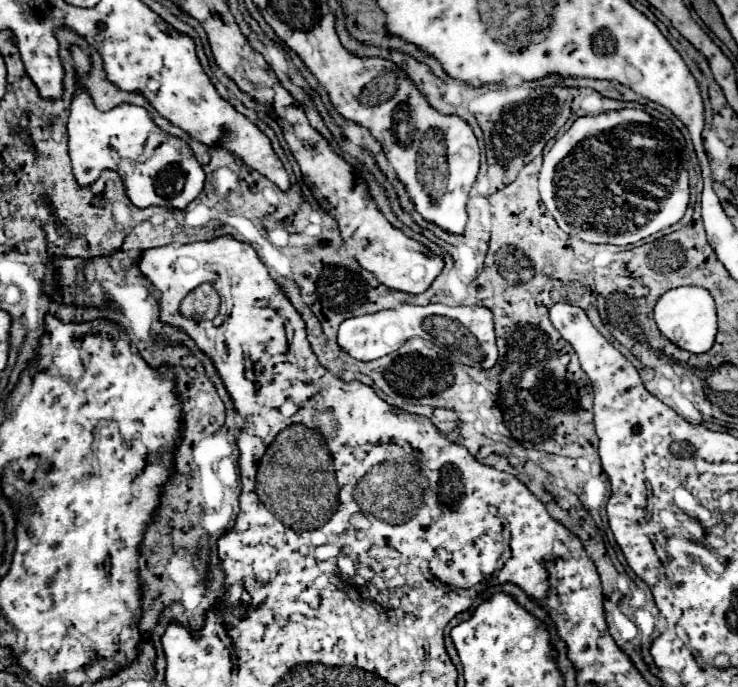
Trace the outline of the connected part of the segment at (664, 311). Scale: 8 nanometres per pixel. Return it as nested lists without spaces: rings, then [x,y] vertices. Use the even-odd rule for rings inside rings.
[[[680,286],[672,288],[660,296],[654,308],[654,320],[660,332],[678,348],[688,350],[692,354],[704,354],[712,348],[716,338],[716,304],[712,294],[702,286]]]

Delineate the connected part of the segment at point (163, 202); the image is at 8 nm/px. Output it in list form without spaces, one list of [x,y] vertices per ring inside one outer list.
[[[70,46],[78,90],[72,96],[70,118],[67,122],[68,152],[78,186],[89,186],[99,178],[104,169],[126,172],[128,194],[138,208],[146,206],[172,206],[186,208],[200,192],[204,184],[204,170],[200,168],[190,146],[176,136],[160,130],[150,114],[134,104],[118,104],[108,112],[100,112],[94,106],[92,96],[86,92],[82,80],[92,68],[92,60],[78,46]]]

